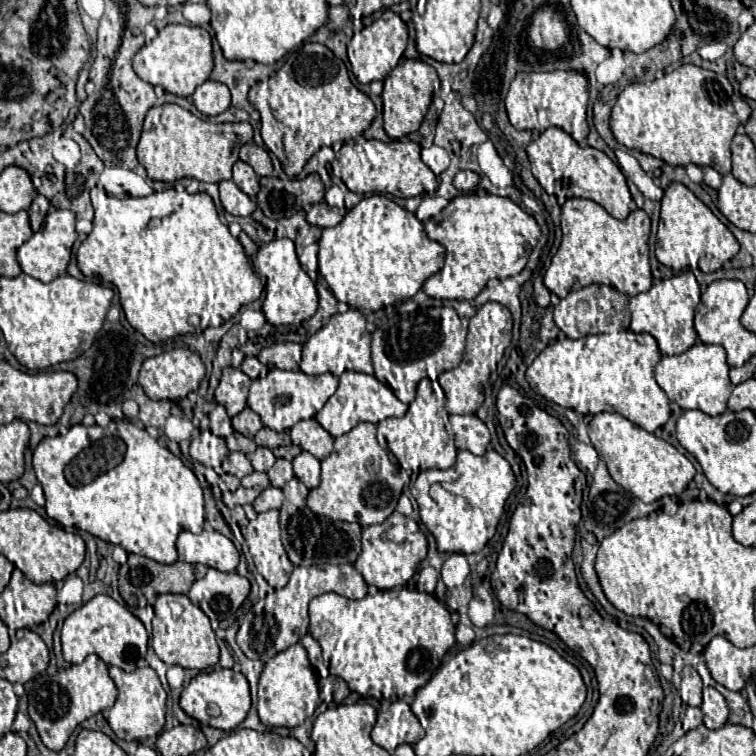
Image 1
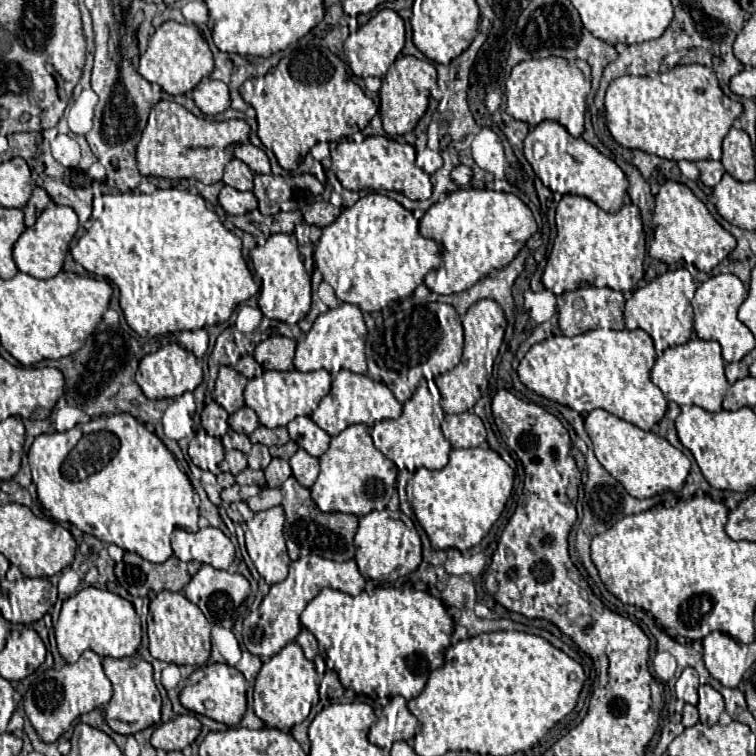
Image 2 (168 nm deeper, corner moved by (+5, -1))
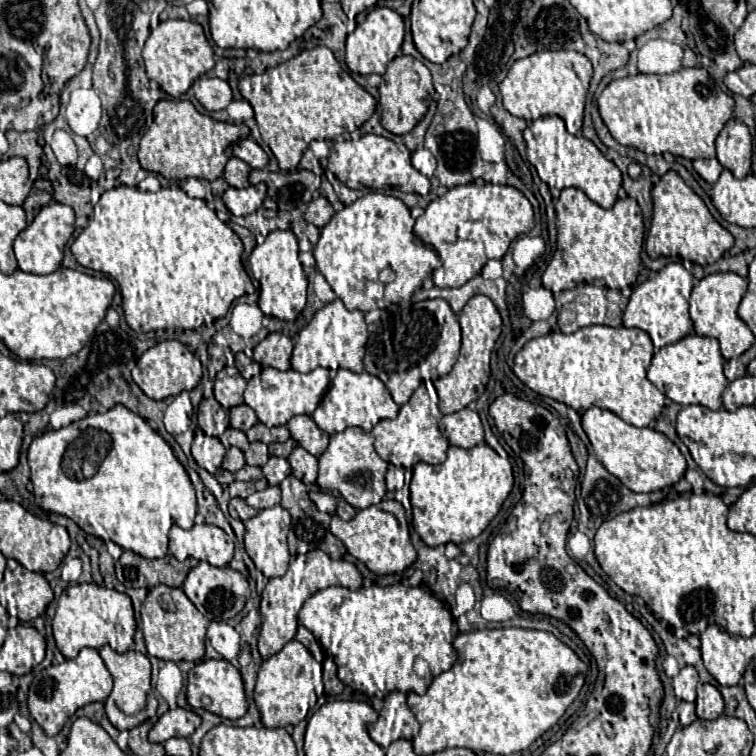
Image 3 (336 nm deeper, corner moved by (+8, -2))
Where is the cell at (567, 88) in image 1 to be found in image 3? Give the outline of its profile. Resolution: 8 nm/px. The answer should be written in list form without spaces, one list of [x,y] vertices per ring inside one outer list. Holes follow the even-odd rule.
[[[564,50],[536,52],[528,58],[516,60],[508,70],[506,78],[500,82],[502,104],[512,116],[524,118],[526,122],[548,114],[560,116],[566,122],[568,132],[578,134],[583,125],[584,104],[586,104],[590,78],[592,78],[592,64],[584,54],[564,52]]]

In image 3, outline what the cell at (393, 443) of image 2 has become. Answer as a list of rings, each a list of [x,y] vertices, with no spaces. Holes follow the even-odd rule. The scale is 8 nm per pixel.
[[[420,386],[412,394],[412,398],[400,408],[400,414],[394,420],[380,420],[372,428],[372,436],[376,440],[374,448],[380,454],[380,458],[406,470],[412,470],[412,466],[418,462],[442,464],[446,460],[446,450],[450,446],[438,430],[438,420],[430,412],[430,396],[424,386]]]

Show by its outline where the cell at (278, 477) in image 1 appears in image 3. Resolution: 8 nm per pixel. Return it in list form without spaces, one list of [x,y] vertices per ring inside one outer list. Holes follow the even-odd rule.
[[[270,456],[270,460],[262,466],[262,472],[270,486],[278,486],[286,476],[290,476],[290,464],[286,458]]]

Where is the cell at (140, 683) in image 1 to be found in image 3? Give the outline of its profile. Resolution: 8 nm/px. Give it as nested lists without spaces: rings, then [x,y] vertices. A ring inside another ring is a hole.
[[[110,646],[100,648],[100,656],[114,678],[114,688],[104,704],[108,720],[118,730],[132,730],[142,722],[146,722],[148,718],[152,718],[156,714],[158,702],[156,702],[156,696],[152,694],[152,684],[150,684],[150,660],[140,652],[118,654]]]

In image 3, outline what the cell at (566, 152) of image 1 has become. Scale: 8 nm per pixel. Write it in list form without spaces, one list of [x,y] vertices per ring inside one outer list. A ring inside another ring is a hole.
[[[546,116],[530,122],[524,130],[528,162],[538,170],[538,176],[562,190],[562,188],[578,188],[582,190],[592,202],[600,204],[602,208],[612,208],[616,202],[616,192],[622,186],[622,174],[614,162],[606,160],[606,156],[584,136],[568,134],[564,120],[558,116]]]

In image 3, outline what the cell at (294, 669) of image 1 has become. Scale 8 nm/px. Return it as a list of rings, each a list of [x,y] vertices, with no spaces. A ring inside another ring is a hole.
[[[290,640],[278,654],[262,662],[254,688],[254,700],[266,728],[296,726],[306,718],[309,710],[316,705],[317,690],[324,691],[322,664],[298,642]]]

